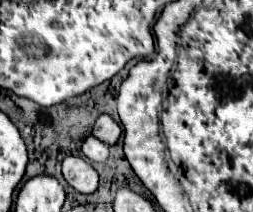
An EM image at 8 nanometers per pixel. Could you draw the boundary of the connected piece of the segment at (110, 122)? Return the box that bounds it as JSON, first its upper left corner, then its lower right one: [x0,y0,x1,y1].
[93,114,121,144]

